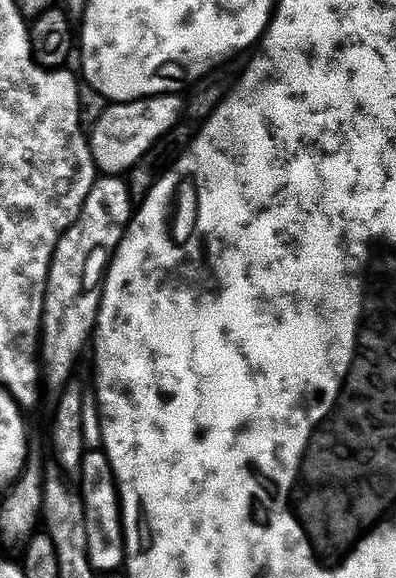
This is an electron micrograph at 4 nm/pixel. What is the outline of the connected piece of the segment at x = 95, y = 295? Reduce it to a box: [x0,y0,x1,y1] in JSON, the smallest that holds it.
[40,175,136,393]

